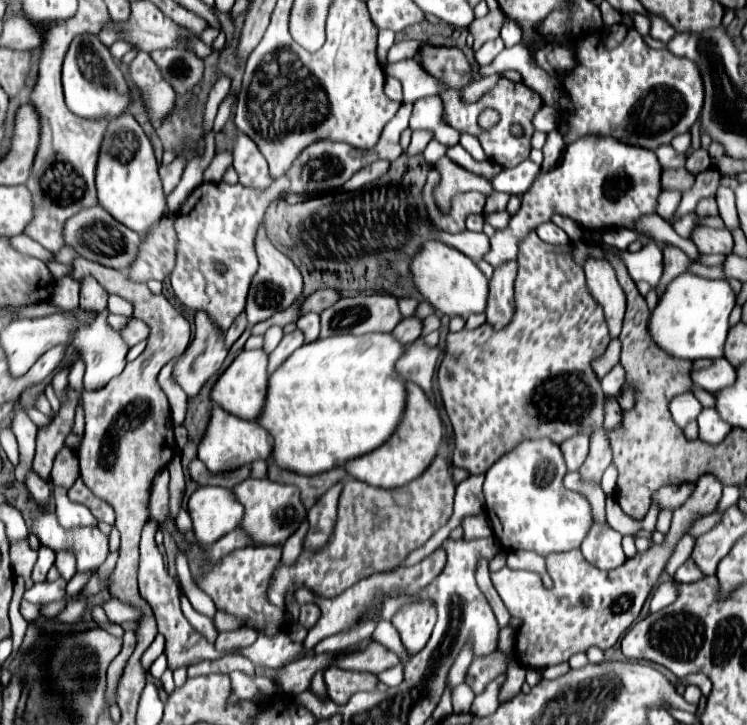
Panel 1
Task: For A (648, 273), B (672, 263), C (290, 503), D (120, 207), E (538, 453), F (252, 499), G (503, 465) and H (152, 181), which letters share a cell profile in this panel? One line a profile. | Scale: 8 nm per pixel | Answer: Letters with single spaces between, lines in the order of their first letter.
A
B
C F
D H
E G

